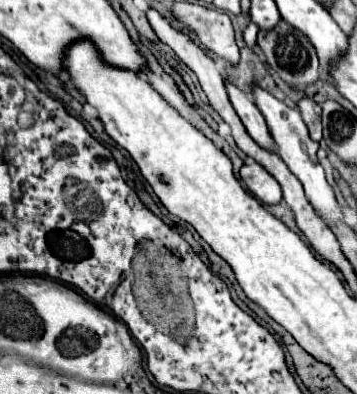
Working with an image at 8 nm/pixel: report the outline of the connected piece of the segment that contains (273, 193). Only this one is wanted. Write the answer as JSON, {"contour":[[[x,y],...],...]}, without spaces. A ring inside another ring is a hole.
{"contour":[[[256,161],[244,163],[240,169],[240,179],[244,181],[246,189],[264,205],[274,205],[280,203],[282,199],[282,189],[278,181]]]}

